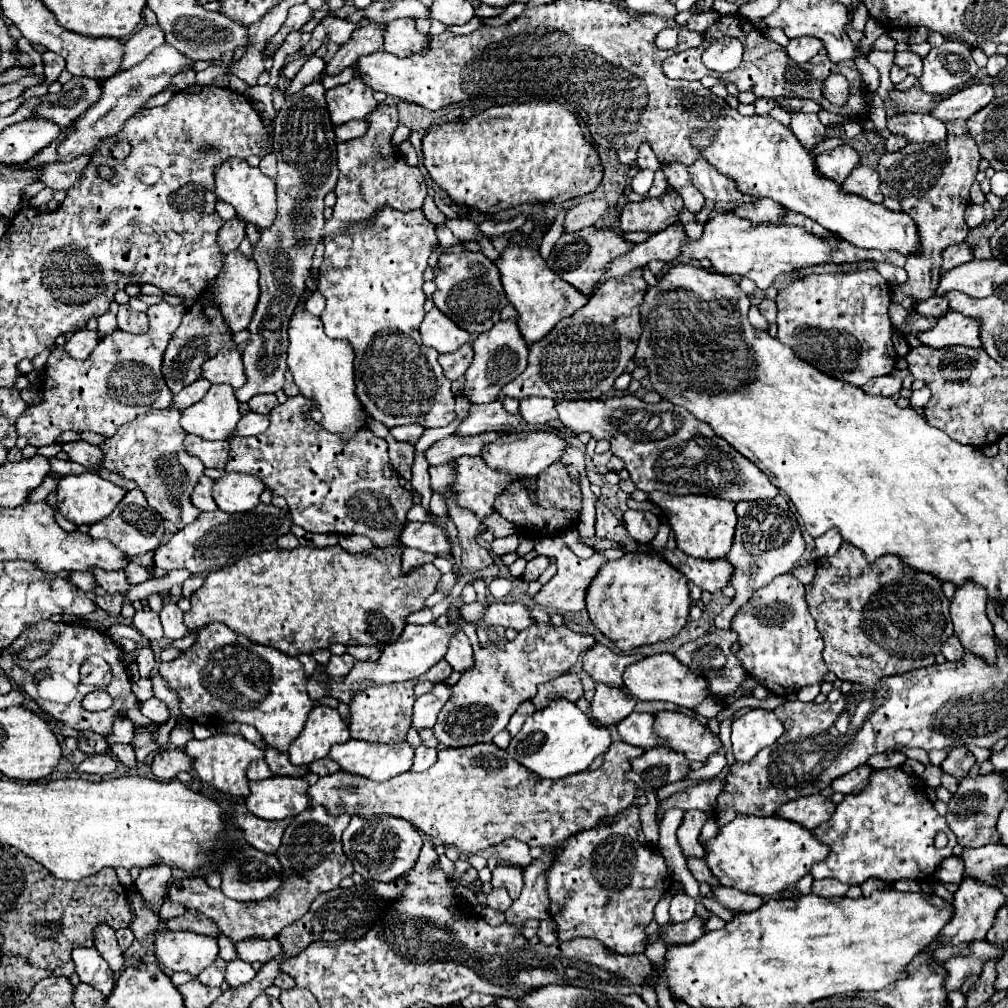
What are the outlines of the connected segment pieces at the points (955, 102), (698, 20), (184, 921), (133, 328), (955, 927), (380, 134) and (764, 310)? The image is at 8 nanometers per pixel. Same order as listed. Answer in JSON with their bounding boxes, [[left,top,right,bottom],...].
[[929,84,993,122],[686,9,721,33],[167,912,219,936],[117,304,149,334],[939,876,1007,944],[325,104,427,234],[759,300,777,324]]

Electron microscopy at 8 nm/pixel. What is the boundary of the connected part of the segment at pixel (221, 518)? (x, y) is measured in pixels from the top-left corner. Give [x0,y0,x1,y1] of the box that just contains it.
[155,504,293,574]

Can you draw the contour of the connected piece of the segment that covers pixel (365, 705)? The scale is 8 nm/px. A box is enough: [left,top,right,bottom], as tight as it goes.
[349,660,451,744]

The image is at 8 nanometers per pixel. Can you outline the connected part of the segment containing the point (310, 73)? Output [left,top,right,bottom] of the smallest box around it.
[285,56,325,94]

